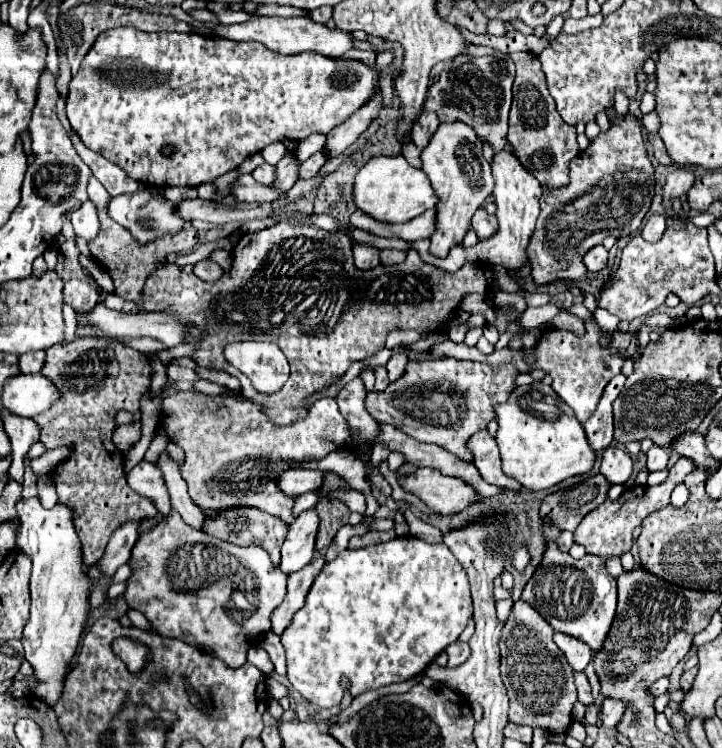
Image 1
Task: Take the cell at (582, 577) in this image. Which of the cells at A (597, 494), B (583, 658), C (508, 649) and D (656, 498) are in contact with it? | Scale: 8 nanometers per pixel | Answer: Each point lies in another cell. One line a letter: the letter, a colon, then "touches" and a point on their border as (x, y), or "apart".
A: touches (553, 522)
B: touches (575, 638)
C: touches (538, 613)
D: touches (596, 555)

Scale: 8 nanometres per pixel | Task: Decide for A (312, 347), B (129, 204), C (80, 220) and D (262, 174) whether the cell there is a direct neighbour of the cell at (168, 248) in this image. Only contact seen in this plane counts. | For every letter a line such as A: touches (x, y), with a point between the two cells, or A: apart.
A: touches (144, 284)
B: touches (132, 235)
C: touches (98, 218)
D: apart

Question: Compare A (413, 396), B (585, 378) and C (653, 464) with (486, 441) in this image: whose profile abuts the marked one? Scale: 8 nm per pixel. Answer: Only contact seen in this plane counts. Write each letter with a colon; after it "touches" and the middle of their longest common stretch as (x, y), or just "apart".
A: touches (468, 439)
B: apart
C: apart

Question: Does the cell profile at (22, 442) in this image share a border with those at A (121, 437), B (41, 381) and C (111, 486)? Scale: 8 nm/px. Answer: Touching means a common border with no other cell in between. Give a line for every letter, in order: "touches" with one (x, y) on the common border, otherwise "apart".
A: apart
B: touches (19, 415)
C: touches (39, 426)

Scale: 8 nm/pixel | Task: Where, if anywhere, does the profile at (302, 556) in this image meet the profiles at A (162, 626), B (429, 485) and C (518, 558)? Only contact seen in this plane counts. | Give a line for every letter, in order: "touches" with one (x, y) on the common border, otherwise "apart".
A: touches (281, 571)
B: apart
C: apart

